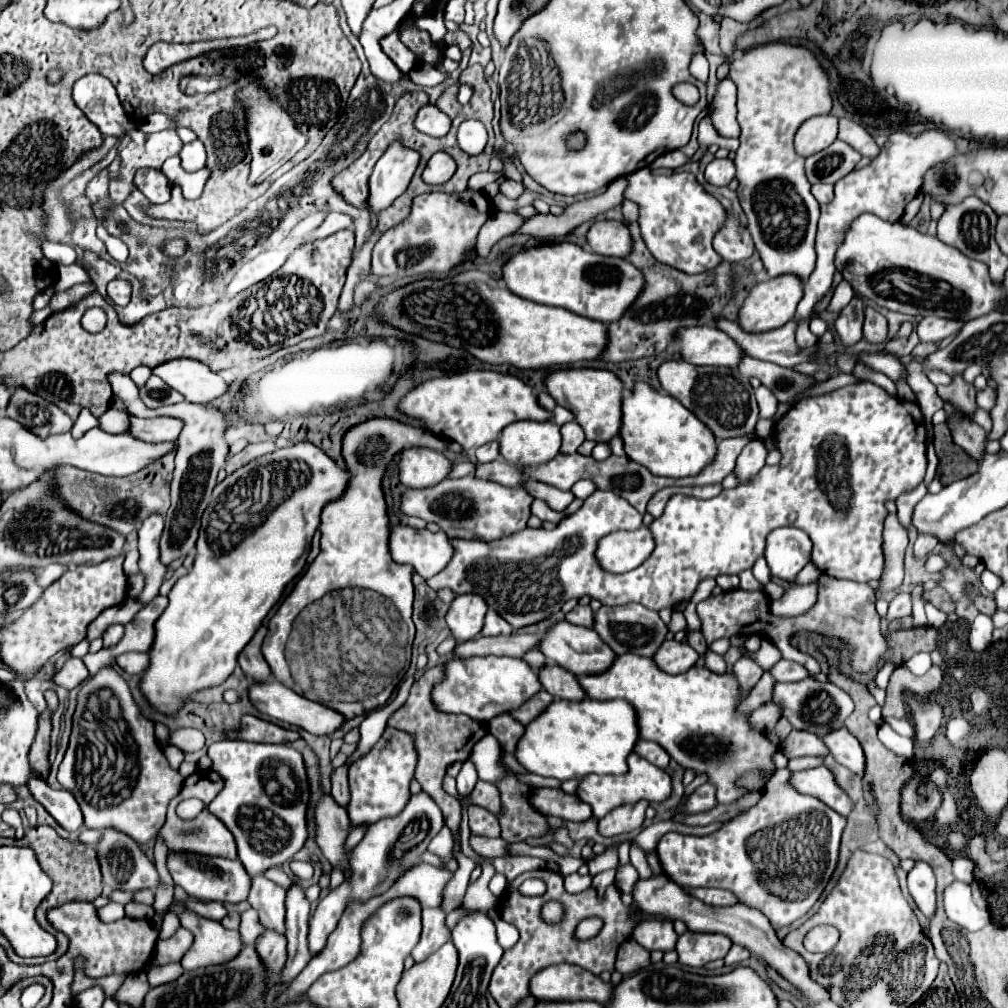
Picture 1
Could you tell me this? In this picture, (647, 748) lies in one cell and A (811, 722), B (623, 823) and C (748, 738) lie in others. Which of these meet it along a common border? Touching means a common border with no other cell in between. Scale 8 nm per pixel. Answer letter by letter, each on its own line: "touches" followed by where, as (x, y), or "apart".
A: apart
B: apart
C: touches (658, 744)

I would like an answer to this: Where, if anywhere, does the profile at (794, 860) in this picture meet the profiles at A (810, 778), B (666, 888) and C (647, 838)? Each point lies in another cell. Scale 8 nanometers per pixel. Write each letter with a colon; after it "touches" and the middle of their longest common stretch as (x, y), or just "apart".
A: touches (826, 805)
B: touches (760, 912)
C: touches (688, 834)

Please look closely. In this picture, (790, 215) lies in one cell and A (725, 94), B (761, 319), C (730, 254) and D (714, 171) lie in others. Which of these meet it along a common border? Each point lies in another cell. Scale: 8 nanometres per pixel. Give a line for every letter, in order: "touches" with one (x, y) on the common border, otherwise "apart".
A: touches (735, 104)
B: touches (788, 273)
C: touches (751, 237)
D: touches (735, 168)

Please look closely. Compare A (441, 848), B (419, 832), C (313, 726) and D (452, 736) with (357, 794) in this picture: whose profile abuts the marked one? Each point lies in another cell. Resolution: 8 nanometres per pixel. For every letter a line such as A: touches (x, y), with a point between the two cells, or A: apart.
A: apart
B: touches (392, 816)
C: apart
D: touches (414, 744)

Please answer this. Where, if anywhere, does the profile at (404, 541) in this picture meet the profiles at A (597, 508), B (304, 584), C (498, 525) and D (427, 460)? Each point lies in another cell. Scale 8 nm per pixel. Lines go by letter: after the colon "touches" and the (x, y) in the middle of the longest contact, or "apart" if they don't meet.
A: touches (448, 563)
B: touches (392, 557)
C: touches (446, 534)
D: apart

